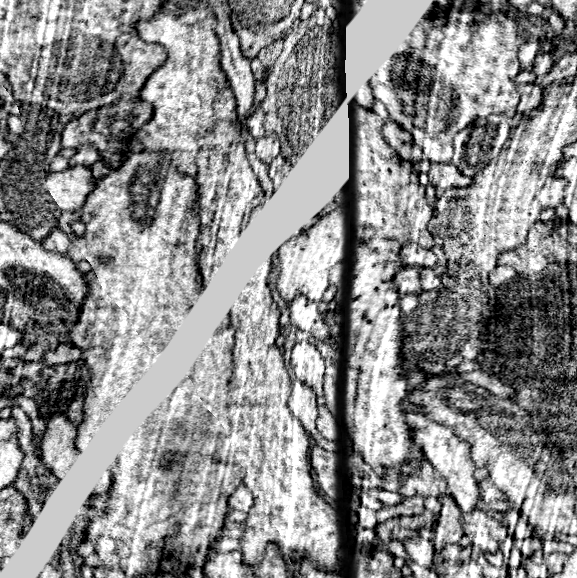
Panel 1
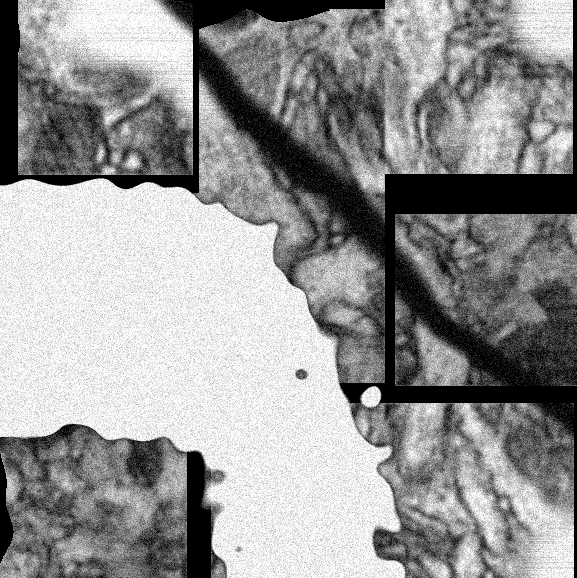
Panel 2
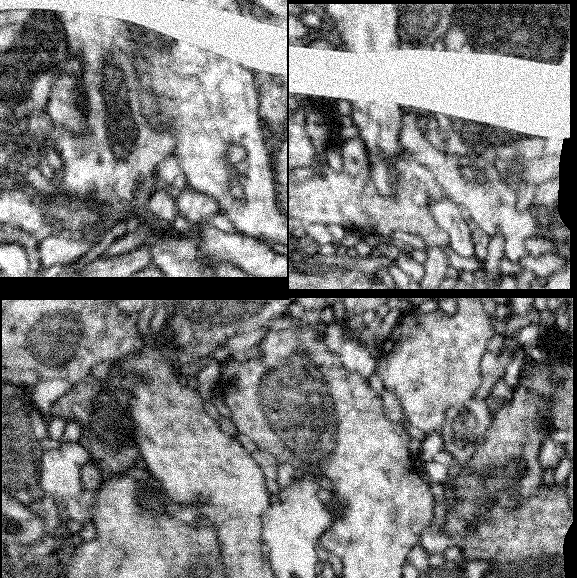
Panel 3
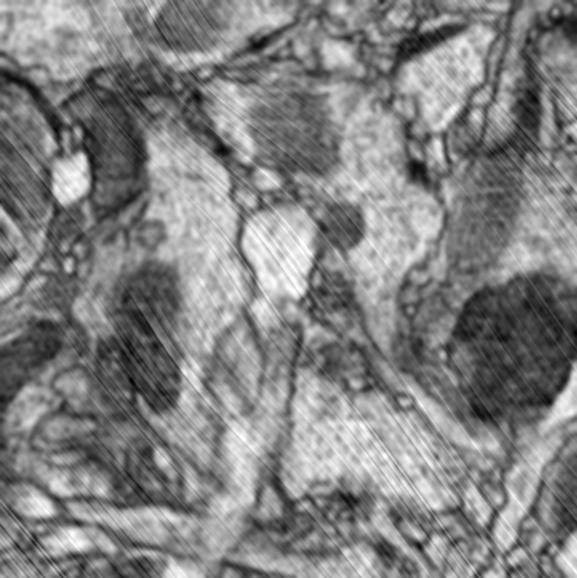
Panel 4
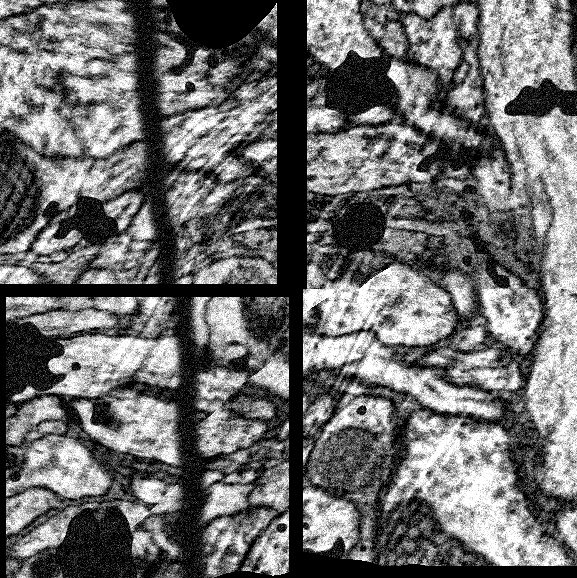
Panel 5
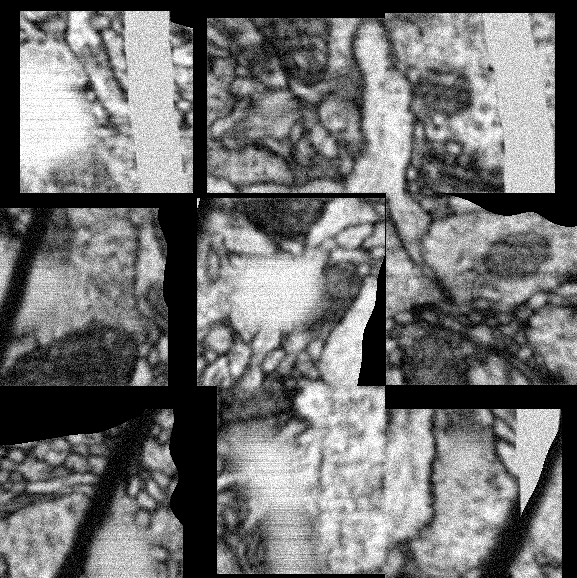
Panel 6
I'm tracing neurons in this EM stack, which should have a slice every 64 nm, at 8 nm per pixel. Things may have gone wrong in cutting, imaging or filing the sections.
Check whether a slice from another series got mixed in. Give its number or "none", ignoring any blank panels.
5

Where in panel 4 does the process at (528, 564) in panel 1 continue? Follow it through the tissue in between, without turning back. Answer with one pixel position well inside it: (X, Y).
(516, 558)

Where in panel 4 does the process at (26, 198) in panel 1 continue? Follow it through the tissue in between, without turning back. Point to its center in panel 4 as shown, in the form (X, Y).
(5, 127)

